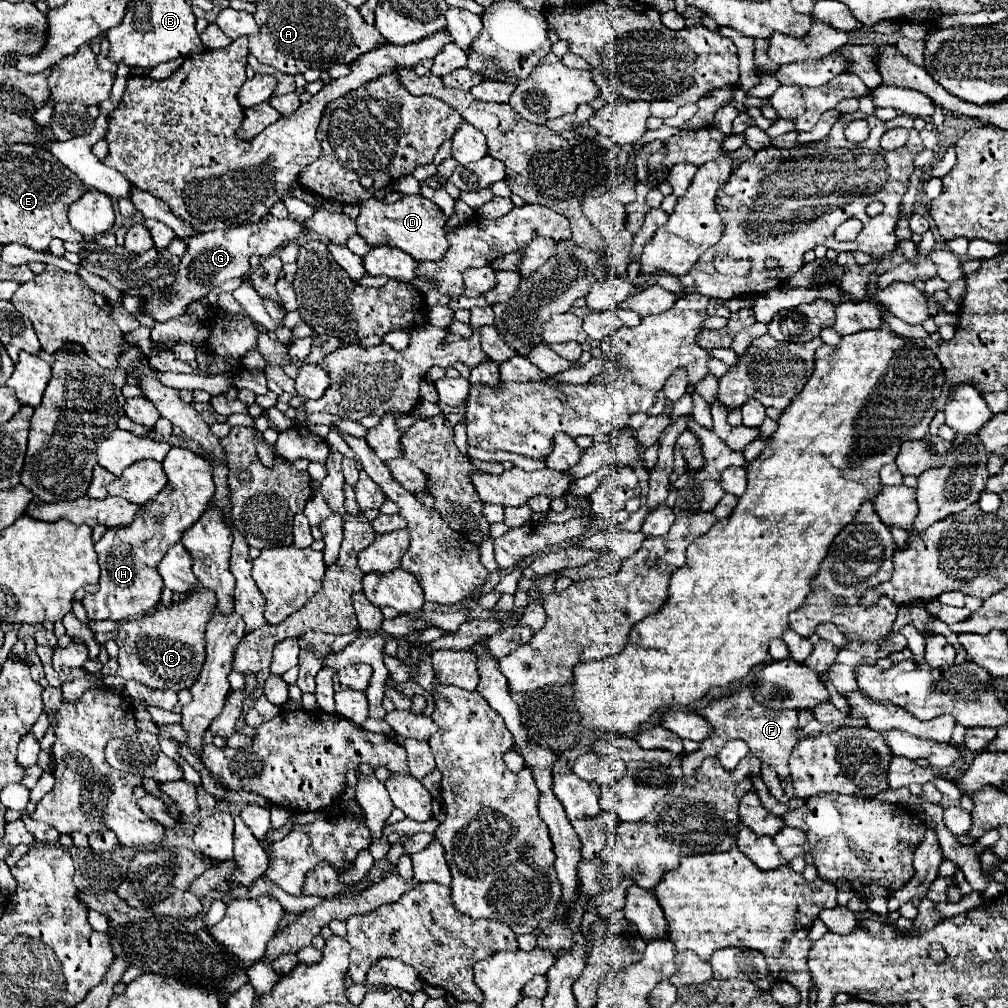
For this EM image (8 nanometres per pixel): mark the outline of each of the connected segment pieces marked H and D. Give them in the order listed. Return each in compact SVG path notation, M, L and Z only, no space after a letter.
M174 446L162 460L162 468L166 472L168 484L160 492L160 496L142 504L136 512L136 520L130 526L106 530L106 534L96 542L98 564L102 568L100 590L96 594L86 594L82 600L82 606L86 608L90 620L120 622L126 618L140 618L152 614L160 604L160 594L164 588L162 578L156 570L160 560L164 558L164 552L172 544L180 542L184 530L200 518L200 514L208 506L208 500L212 500L214 496L212 464L202 456L186 448Z
M422 194L416 196L402 196L396 204L384 204L382 200L366 200L360 202L360 216L356 218L358 234L370 246L394 246L408 252L416 262L438 262L450 248L446 240L446 216L444 212Z

